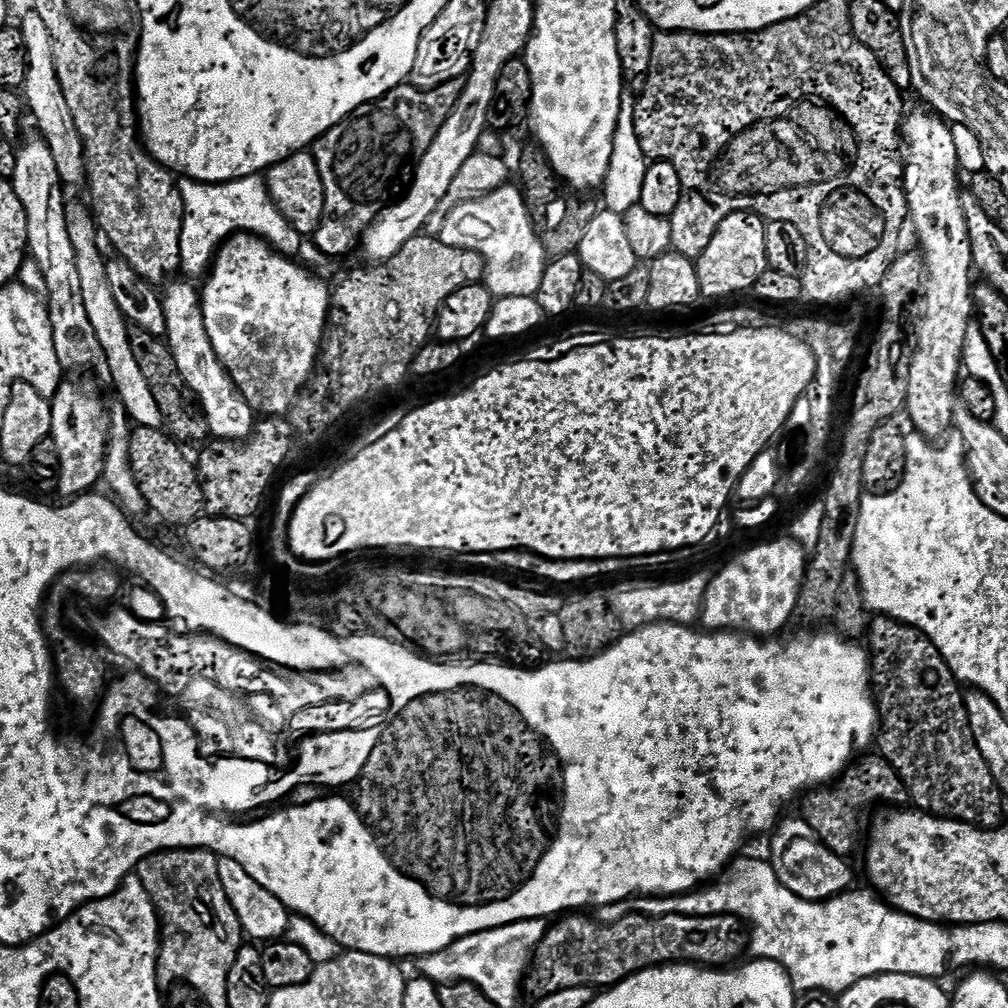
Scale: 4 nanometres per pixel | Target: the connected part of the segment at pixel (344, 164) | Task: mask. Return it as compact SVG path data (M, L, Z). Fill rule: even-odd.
M463 79L433 88L416 88L405 82L381 100L350 113L316 141L314 155L322 174L324 213L314 243L322 255L348 256L361 247L368 229L380 219L382 206L391 205L405 191L463 89Z

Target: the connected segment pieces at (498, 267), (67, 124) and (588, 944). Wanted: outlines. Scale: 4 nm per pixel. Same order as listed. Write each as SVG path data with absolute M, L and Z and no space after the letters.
M505 186L474 202L466 202L454 210L442 222L438 237L446 246L458 246L462 250L474 250L484 260L483 283L492 295L535 296L542 286L546 267L546 253L536 226L528 215L524 194L516 186Z
M28 10L24 21L19 21L18 27L26 42L26 58L28 59L22 89L23 103L28 112L32 111L32 116L40 127L39 135L46 142L46 146L50 146L50 154L54 154L58 174L62 178L83 177L86 172L84 143L78 134L78 126L74 126L70 106L66 106L66 94L62 94L62 82L58 82L58 70L54 67L54 42L50 38L50 30L46 30L46 22L42 22L42 18L34 10Z
M568 914L557 919L536 947L531 969L526 977L526 992L532 998L554 994L558 990L590 988L607 990L636 972L647 968L662 968L677 964L698 964L701 966L732 966L741 959L743 952L750 948L750 929L738 916L718 914L717 916L642 916L629 914L620 920L609 919L608 924L591 920L588 914Z

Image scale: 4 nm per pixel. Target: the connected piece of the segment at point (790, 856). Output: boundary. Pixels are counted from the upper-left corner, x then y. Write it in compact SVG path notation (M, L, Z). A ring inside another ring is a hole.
M802 818L781 819L771 833L772 856L770 863L778 874L782 886L803 900L832 900L853 887L849 861L834 854L820 841L818 834Z

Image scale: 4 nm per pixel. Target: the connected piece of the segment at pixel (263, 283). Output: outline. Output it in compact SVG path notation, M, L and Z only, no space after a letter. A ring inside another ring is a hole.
M237 234L220 245L203 281L206 334L210 334L214 354L218 354L222 366L232 376L236 389L244 395L253 413L264 418L280 418L291 413L292 405L308 387L308 381L318 367L326 339L330 288L296 263L295 259L281 256L259 236Z

